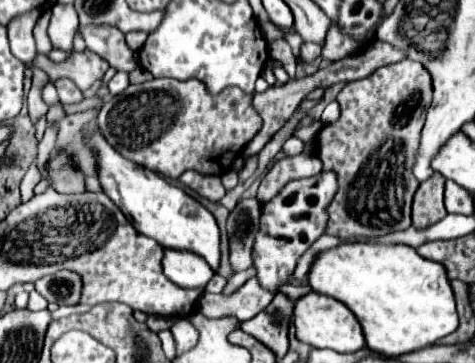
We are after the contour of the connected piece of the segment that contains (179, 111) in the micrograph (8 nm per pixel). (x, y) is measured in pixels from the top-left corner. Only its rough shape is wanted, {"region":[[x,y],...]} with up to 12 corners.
{"region":[[155,78],[109,98],[105,140],[165,178],[223,176],[253,94]]}

